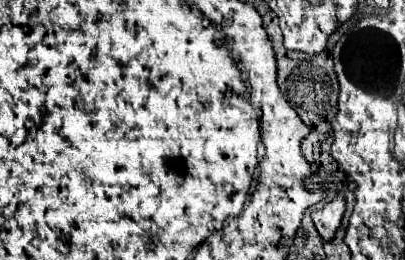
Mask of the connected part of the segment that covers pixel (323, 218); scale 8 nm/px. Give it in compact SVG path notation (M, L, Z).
M342 192L330 204L326 204L324 208L314 210L312 220L314 220L314 226L316 226L316 230L318 230L318 234L322 236L324 242L330 242L334 238L336 230L340 228L344 210L346 210L346 202L344 202Z

